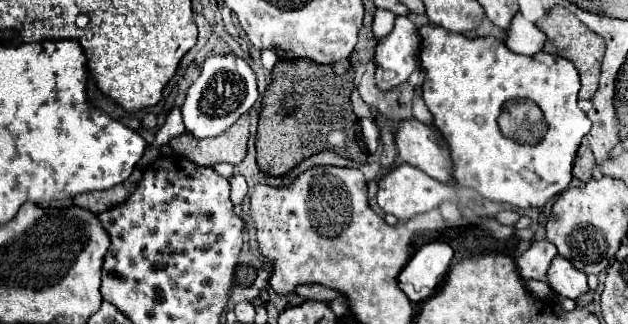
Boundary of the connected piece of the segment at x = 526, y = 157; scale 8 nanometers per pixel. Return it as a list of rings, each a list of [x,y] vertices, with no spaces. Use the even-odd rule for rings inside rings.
[[[422,25],[420,29],[422,49],[420,65],[426,73],[422,85],[422,97],[426,107],[434,117],[434,125],[442,131],[450,155],[452,155],[452,179],[458,187],[474,189],[490,201],[502,201],[516,207],[542,207],[554,195],[562,193],[572,179],[572,163],[578,151],[582,137],[590,131],[590,119],[578,109],[578,89],[580,79],[576,67],[564,57],[550,53],[536,53],[532,57],[512,53],[500,39],[494,37],[464,37],[448,33],[438,25]],[[512,99],[534,101],[548,123],[548,131],[536,145],[518,145],[512,139],[506,139],[498,129],[498,115],[502,105]]]

